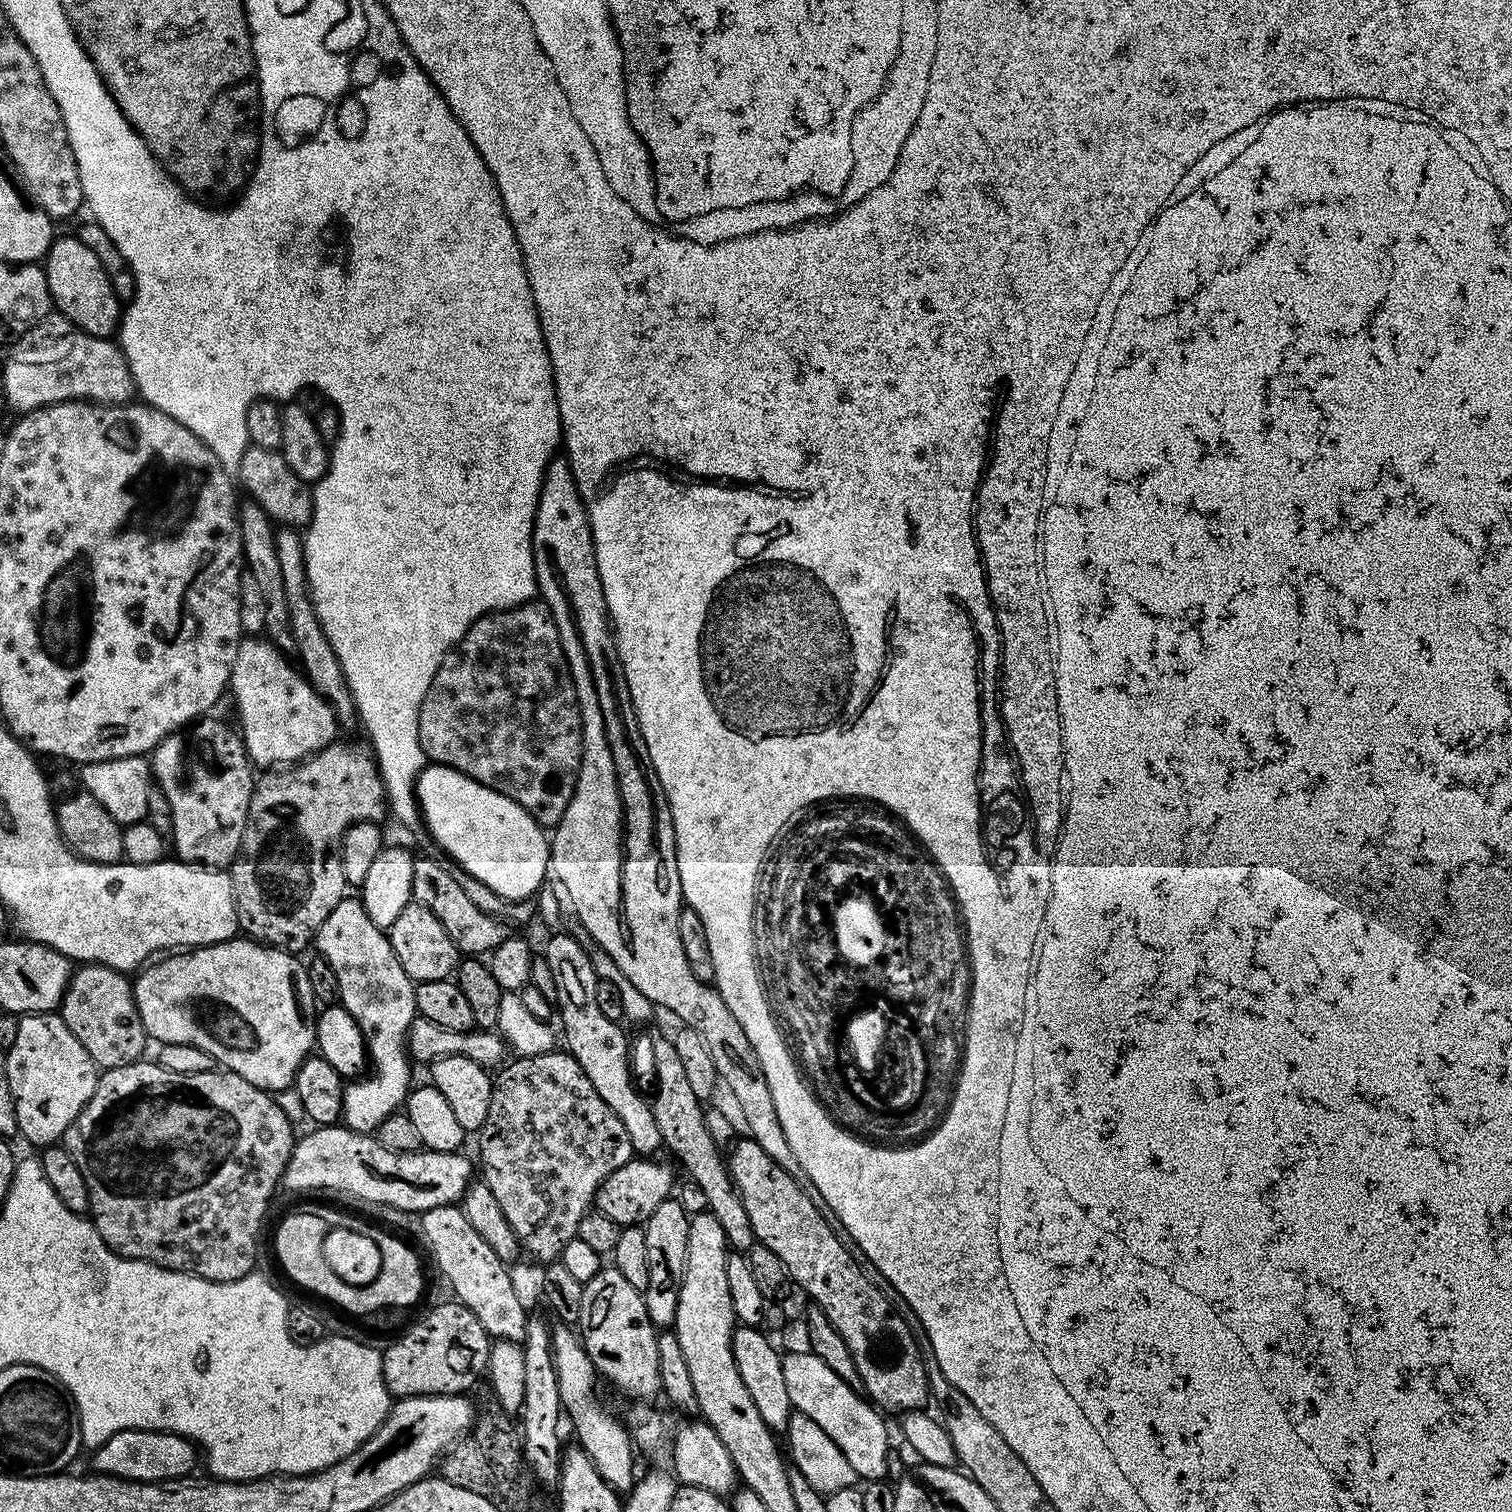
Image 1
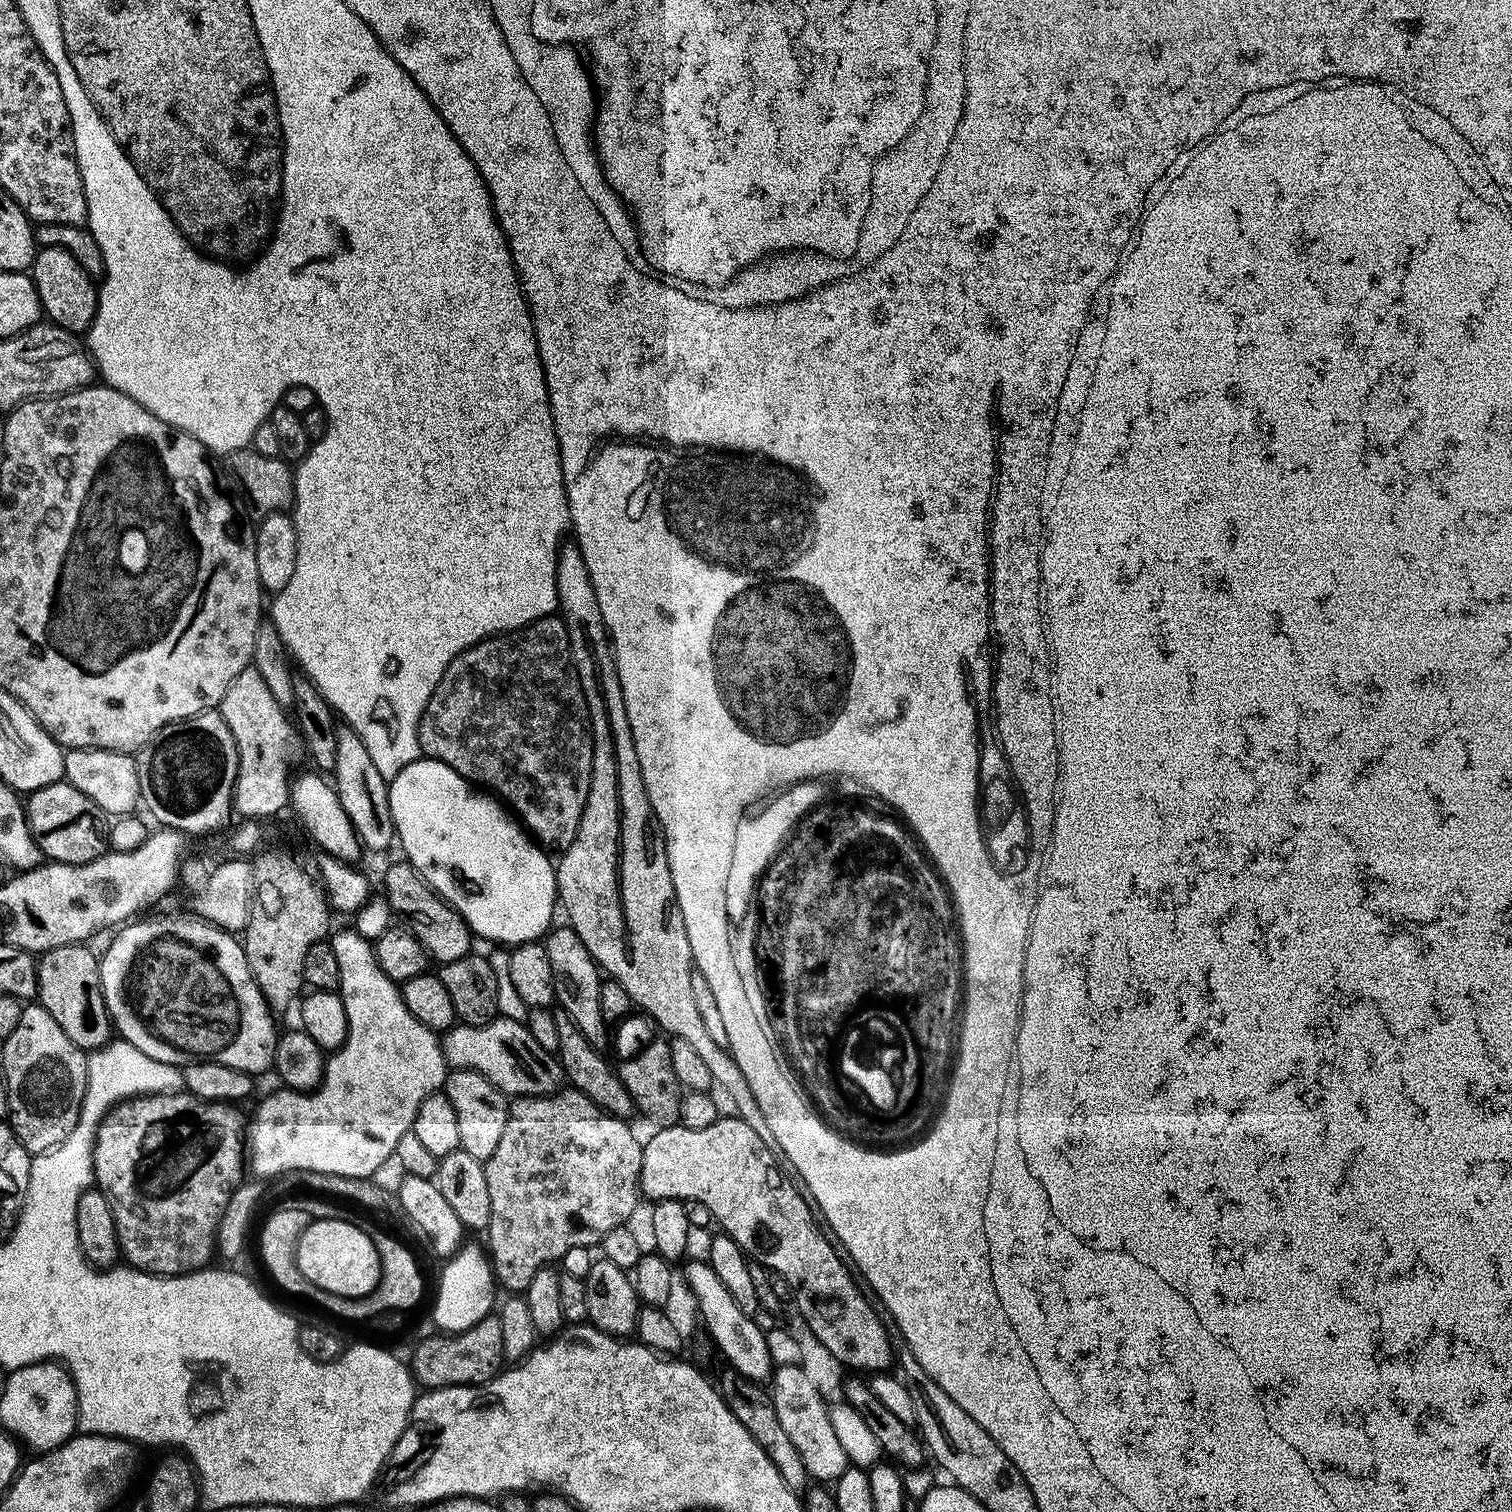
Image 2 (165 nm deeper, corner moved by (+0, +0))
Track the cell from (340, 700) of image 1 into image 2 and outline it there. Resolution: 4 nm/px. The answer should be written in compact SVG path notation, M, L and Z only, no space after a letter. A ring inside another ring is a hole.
M340 726L336 729L336 756L331 775L336 776L334 787L338 798L342 802L342 810L346 810L347 817L358 834L361 845L368 848L369 853L384 854L388 847L393 847L396 840L396 827L390 814L390 798L388 797L389 781L378 774L378 766L366 751L362 738L352 728Z

